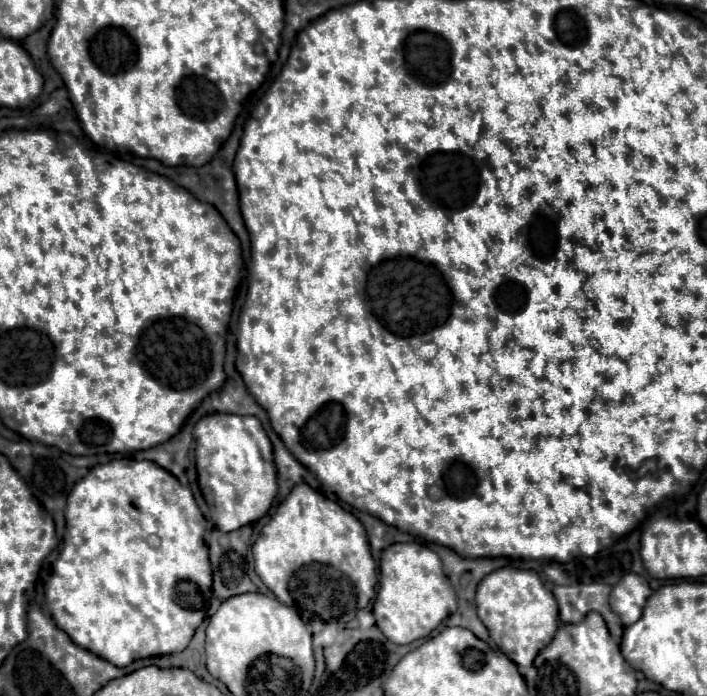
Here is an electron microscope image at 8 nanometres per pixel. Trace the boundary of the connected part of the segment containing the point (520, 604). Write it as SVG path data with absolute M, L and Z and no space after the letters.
M501 567L491 571L477 587L477 615L487 627L493 643L517 665L531 667L535 655L557 631L557 601L535 571Z

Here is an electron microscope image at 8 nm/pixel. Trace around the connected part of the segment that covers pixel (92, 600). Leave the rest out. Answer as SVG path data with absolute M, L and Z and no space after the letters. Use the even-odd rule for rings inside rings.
M127 457L113 459L105 465L93 467L87 477L83 477L79 483L75 483L73 491L67 497L65 517L67 517L67 531L63 537L63 549L61 549L57 561L52 564L50 577L45 583L47 607L49 607L49 613L51 613L53 621L57 623L57 627L61 631L65 631L73 643L107 659L115 667L127 667L135 659L183 651L189 645L195 629L203 623L203 619L207 615L207 605L211 601L211 563L209 563L209 549L203 541L205 517L201 515L191 489L181 485L169 471L165 471L163 467L159 467L153 461L135 461L135 459L127 459Z

